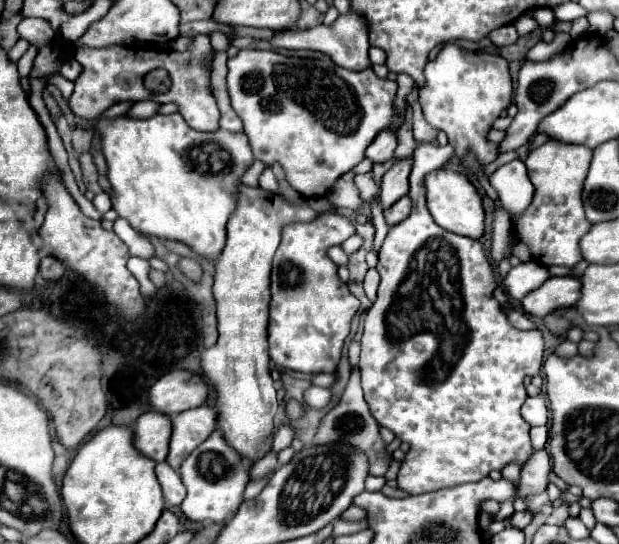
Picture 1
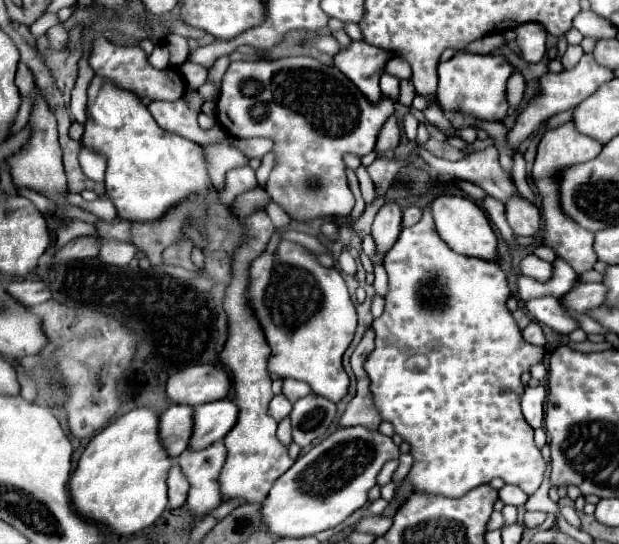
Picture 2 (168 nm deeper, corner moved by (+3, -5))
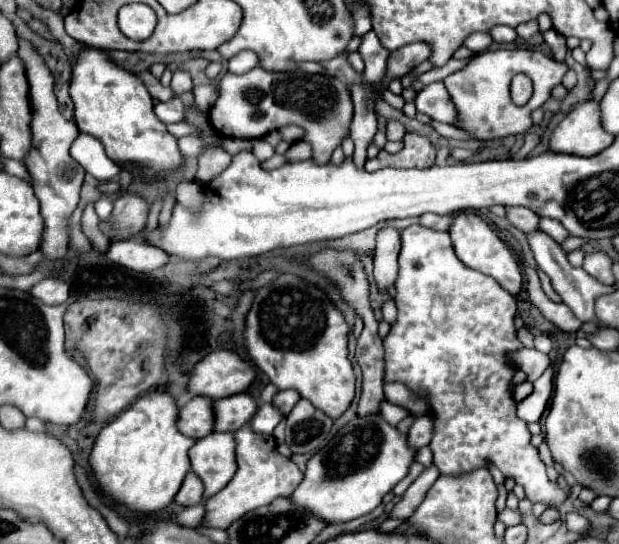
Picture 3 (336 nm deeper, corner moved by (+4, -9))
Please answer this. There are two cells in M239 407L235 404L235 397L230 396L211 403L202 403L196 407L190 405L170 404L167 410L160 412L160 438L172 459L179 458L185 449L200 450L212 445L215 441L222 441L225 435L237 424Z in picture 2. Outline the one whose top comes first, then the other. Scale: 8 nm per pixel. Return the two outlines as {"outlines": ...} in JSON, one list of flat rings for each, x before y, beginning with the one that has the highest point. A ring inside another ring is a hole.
{"outlines":[[[233,396,194,407,194,428,188,449,200,450,222,441,237,424,238,414]],[[170,404,167,410,160,412,160,438,172,459,190,445,194,428,194,407,190,405]]]}

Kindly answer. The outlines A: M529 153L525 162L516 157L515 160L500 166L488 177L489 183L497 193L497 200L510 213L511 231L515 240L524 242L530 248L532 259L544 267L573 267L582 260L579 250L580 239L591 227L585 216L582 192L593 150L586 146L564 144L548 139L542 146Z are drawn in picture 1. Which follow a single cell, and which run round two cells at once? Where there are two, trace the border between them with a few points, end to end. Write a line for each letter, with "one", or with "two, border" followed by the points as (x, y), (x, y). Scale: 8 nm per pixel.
A: two, border (524, 162), (527, 177), (534, 187), (533, 194), (525, 208), (512, 218)

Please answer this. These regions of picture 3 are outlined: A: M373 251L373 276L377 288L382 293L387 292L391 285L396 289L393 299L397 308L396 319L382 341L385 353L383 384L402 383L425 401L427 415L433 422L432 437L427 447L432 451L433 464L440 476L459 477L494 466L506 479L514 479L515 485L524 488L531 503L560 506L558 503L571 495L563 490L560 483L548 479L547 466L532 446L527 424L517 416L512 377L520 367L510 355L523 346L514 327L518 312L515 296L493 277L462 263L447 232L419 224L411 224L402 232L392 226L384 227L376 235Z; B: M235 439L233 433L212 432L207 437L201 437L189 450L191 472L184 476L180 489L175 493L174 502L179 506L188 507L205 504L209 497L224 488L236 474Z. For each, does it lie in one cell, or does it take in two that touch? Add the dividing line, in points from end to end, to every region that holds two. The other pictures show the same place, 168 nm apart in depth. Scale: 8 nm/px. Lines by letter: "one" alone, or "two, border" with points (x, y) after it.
A: two, border (400, 232), (400, 248), (396, 260), (398, 267), (393, 285)
B: two, border (191, 472), (201, 481), (204, 490), (200, 497), (201, 503)

